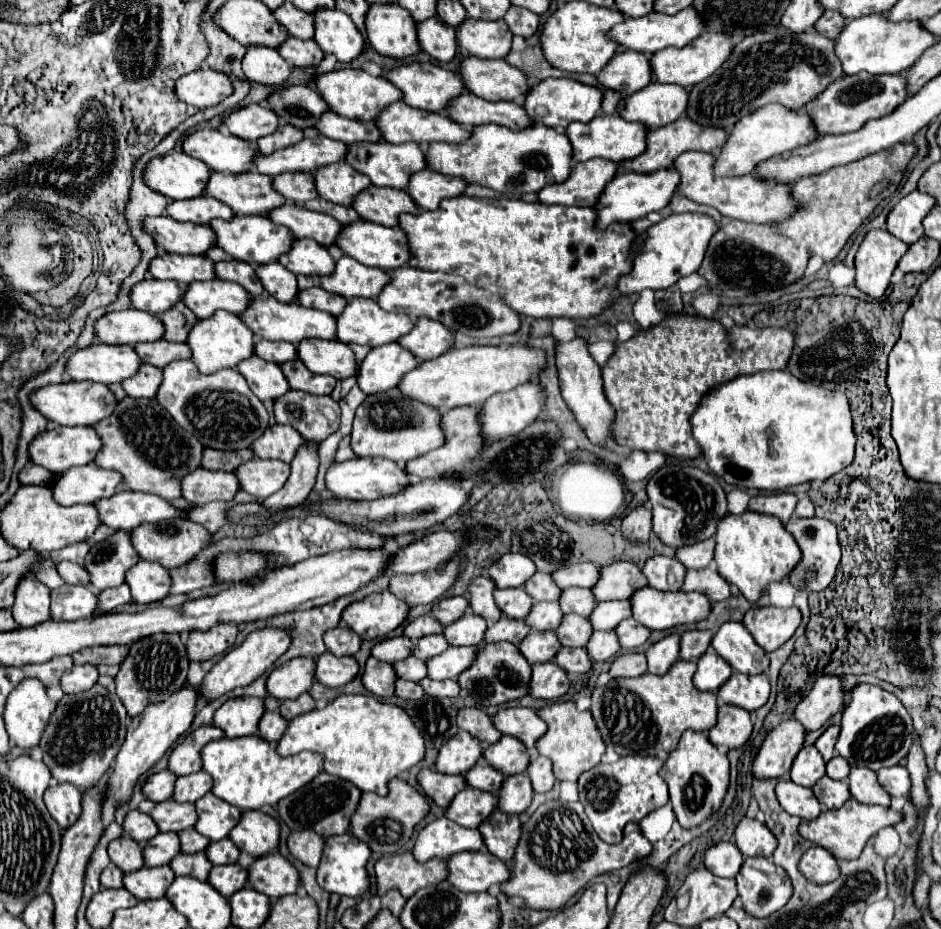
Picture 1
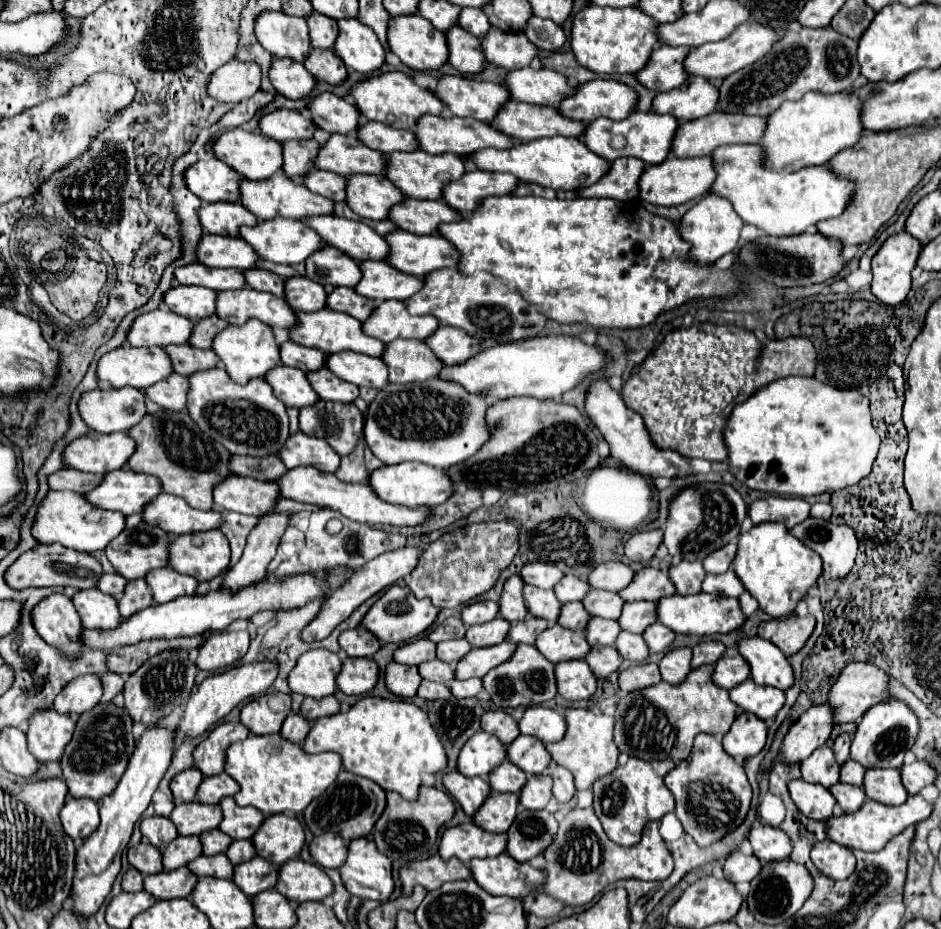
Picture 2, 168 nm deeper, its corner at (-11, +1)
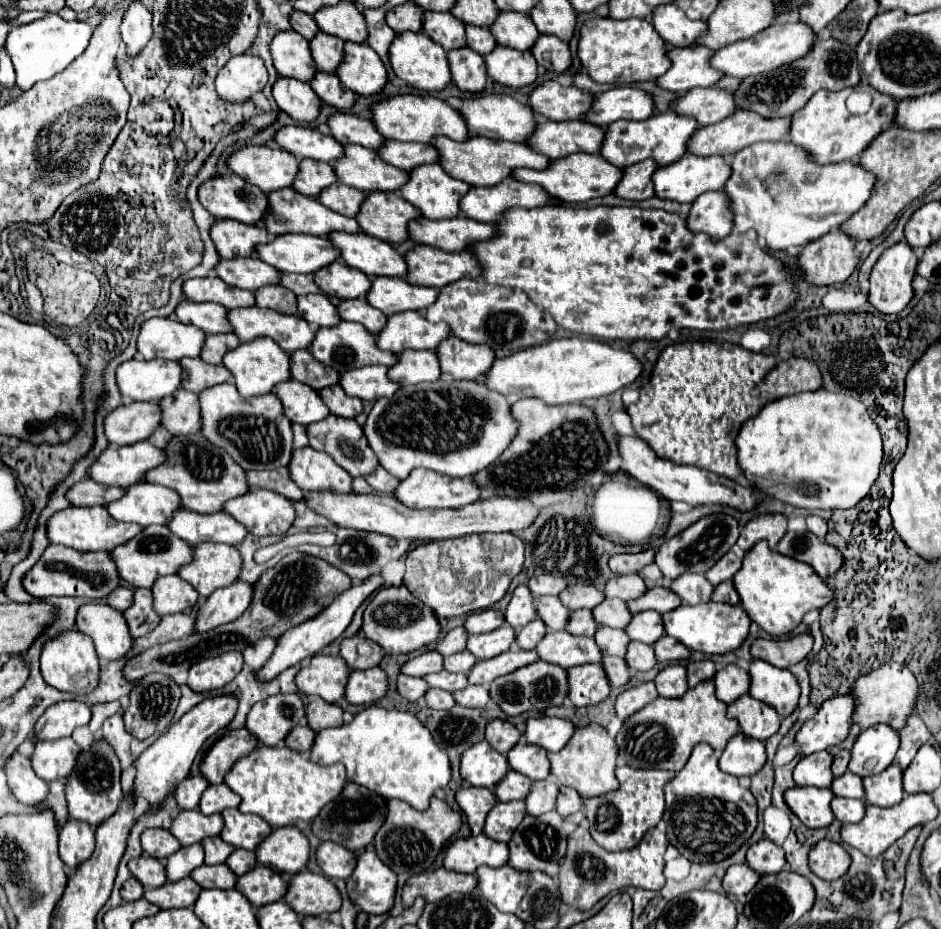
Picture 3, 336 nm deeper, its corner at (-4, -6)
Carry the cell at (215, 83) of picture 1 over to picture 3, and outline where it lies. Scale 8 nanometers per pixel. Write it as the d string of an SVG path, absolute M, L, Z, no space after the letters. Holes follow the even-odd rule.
M239 54L231 58L217 74L215 92L227 102L245 102L253 92L261 92L267 84L267 70L261 58Z

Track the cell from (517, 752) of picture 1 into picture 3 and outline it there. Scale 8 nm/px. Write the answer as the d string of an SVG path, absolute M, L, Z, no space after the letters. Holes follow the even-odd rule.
M519 742L509 750L507 762L511 770L531 780L545 780L549 776L549 760L541 746Z

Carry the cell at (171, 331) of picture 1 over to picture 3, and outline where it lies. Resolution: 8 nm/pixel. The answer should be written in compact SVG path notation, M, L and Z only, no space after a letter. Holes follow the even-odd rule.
M233 332L209 334L205 338L205 346L201 350L201 360L209 362L209 364L221 364L221 358L223 358L225 350L231 350L237 344L239 344L239 338Z

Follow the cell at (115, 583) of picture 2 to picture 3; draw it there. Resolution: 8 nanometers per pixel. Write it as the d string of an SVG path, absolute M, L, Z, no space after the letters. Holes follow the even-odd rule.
M115 588L107 598L105 598L105 602L109 604L109 606L113 606L115 610L127 610L129 606L131 606L131 602L133 602L133 590L131 588Z

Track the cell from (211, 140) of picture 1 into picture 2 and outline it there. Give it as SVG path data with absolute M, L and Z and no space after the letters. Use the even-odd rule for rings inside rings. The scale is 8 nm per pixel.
M244 129L222 133L214 143L214 153L220 161L234 167L234 171L254 181L272 177L284 163L282 143Z

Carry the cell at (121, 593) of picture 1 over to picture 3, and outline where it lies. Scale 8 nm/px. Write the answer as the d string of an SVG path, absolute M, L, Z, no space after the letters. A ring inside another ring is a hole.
M137 588L135 596L133 596L133 604L131 608L127 608L123 612L129 632L133 638L145 636L147 632L151 632L157 624L159 624L159 614L153 610L153 596L151 590L147 588Z

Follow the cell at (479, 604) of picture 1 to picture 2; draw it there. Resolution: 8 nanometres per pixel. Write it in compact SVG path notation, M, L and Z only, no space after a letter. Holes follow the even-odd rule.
M512 575L506 583L504 583L504 593L500 599L500 617L504 617L510 623L522 621L528 615L528 607L522 595L522 587L524 581L520 575Z

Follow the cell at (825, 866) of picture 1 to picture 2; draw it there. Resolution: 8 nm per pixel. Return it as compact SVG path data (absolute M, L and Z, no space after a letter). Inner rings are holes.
M824 839L812 849L814 865L830 879L848 879L856 867L854 853L830 839Z

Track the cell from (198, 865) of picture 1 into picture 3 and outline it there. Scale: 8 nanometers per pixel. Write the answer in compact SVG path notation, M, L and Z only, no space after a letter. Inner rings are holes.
M227 864L217 866L199 866L189 874L201 888L233 888L237 882L237 876L229 870Z

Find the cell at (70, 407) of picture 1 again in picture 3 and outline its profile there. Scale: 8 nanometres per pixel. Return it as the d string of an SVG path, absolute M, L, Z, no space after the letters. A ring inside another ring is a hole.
M129 402L109 412L103 428L109 444L127 446L149 438L159 422L161 412L155 402Z

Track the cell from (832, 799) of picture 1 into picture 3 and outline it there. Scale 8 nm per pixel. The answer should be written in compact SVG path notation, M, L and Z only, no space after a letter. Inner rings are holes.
M835 796L831 800L831 808L833 814L839 822L847 824L847 822L859 822L865 814L865 800L853 800L853 798L841 798Z

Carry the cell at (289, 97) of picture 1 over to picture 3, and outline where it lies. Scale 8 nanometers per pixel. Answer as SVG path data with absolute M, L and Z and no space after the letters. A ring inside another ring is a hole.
M335 112L333 116L329 116L327 126L331 130L331 136L341 144L359 144L375 150L383 142L371 120L357 118L351 112Z

